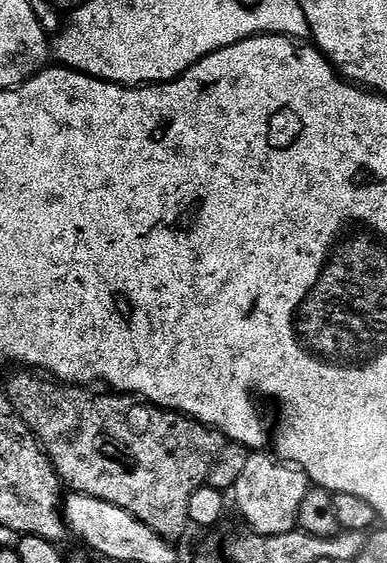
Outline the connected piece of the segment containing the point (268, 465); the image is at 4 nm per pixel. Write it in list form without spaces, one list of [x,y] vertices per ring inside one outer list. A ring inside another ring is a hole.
[[[265,451],[250,452],[247,467],[232,487],[231,501],[237,504],[241,517],[248,528],[259,535],[287,535],[298,528],[299,506],[311,487],[309,477],[302,469],[288,464]]]

